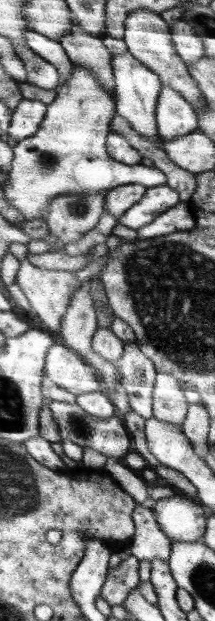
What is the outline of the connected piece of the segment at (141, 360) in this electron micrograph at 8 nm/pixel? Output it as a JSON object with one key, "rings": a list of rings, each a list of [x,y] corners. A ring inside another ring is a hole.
{"rings":[[[125,343],[123,354],[116,361],[122,377],[121,386],[128,394],[129,404],[132,411],[141,415],[145,420],[153,417],[153,389],[155,378],[158,373],[154,362],[142,353],[138,343]]]}

